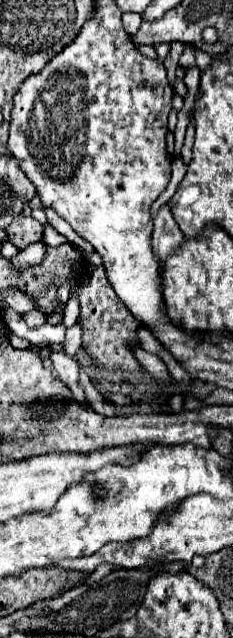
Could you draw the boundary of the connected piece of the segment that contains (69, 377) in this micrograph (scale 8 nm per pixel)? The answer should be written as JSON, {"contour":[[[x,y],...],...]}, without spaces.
{"contour":[[[49,346],[49,358],[51,358],[53,368],[59,374],[59,380],[65,382],[71,388],[75,400],[79,400],[79,402],[85,404],[85,394],[79,388],[79,366],[77,366],[77,362],[73,358],[67,358],[63,352],[53,350],[51,346]]]}

